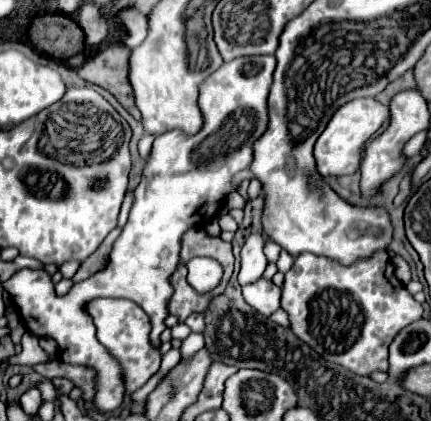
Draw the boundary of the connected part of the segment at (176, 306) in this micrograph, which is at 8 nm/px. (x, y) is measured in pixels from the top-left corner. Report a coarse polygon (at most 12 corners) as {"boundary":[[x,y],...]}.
{"boundary":[[180,264],[172,276],[170,314],[184,322],[192,312],[204,312],[210,294],[198,294]]}

